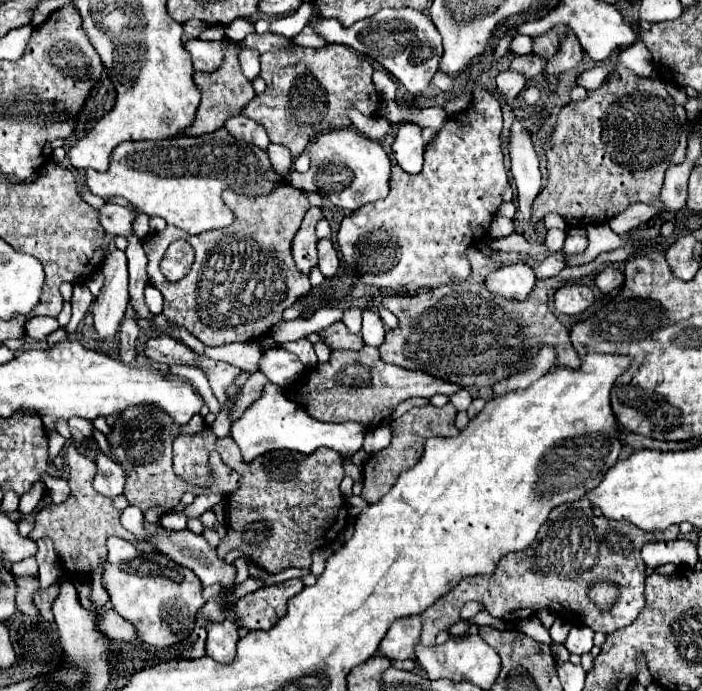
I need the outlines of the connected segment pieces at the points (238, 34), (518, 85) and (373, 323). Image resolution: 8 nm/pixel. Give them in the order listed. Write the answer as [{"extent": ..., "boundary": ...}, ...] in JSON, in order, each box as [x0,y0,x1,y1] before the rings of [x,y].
[{"extent":[226,20,254,40],"boundary":[[[234,20],[234,24],[230,24],[230,28],[226,28],[226,38],[242,40],[242,36],[248,36],[250,32],[254,32],[254,26],[250,20]]]},{"extent":[496,70,526,98],"boundary":[[[504,70],[504,72],[500,72],[500,74],[496,76],[496,84],[498,84],[498,88],[500,88],[506,96],[516,98],[516,96],[520,96],[520,92],[524,90],[526,78],[524,78],[524,74],[520,76],[520,72]]]},{"extent":[362,310,384,348],"boundary":[[[362,310],[362,338],[368,346],[380,348],[384,342],[384,322],[378,312]]]}]

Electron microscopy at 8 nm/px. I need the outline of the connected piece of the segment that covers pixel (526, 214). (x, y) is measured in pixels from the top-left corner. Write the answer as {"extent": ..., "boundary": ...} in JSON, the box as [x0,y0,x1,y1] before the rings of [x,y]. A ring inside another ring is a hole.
{"extent":[510,120,542,224],"boundary":[[[518,120],[510,130],[510,156],[512,156],[512,178],[518,190],[518,212],[524,224],[530,224],[532,202],[542,190],[542,172],[540,160],[534,152],[530,132]]]}

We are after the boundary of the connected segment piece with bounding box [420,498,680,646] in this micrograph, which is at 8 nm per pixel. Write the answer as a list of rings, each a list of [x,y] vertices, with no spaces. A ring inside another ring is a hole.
[[[586,498],[562,504],[550,512],[550,518],[538,532],[534,548],[510,552],[502,556],[496,570],[488,576],[468,576],[454,586],[442,600],[426,608],[422,618],[422,644],[430,646],[440,630],[458,622],[458,612],[468,600],[480,602],[492,616],[502,620],[522,620],[534,616],[540,608],[550,608],[568,624],[584,624],[594,632],[610,634],[634,622],[644,608],[644,570],[640,550],[650,542],[670,542],[680,536],[678,526],[662,532],[642,532],[632,522],[614,522],[604,516],[594,516]],[[606,576],[620,584],[622,592],[610,612],[600,612],[586,596],[586,584]]]

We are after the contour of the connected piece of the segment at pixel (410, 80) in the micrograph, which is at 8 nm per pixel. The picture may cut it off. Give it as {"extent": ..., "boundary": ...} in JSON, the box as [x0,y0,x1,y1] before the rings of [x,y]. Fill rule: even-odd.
{"extent":[308,8,442,94],"boundary":[[[386,8],[366,20],[358,20],[348,28],[344,28],[334,18],[318,18],[314,24],[308,22],[308,26],[326,42],[346,44],[356,52],[374,58],[392,76],[396,76],[410,94],[422,92],[430,84],[442,56],[440,32],[424,12],[418,12],[414,8],[400,8],[400,10]]]}

